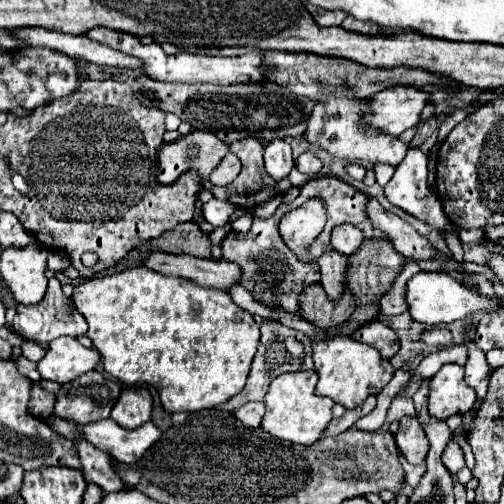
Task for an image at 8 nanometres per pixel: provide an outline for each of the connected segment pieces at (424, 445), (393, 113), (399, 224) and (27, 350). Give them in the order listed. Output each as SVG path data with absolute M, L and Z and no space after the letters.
M406 416L400 420L400 430L396 434L396 444L402 452L402 456L410 464L422 464L428 454L428 438L426 432L422 430L420 422L414 416Z
M390 86L372 96L372 108L366 114L366 122L382 132L400 136L420 122L420 114L430 102L428 98L430 94L420 88Z
M368 198L366 202L366 218L374 228L382 230L394 244L394 248L412 260L432 258L434 250L426 238L422 238L410 224L406 224L396 214L384 210L376 198Z
M24 340L20 348L22 348L22 356L26 356L26 358L32 360L32 362L38 362L38 360L44 356L44 352L46 352L40 344L30 342L30 340Z

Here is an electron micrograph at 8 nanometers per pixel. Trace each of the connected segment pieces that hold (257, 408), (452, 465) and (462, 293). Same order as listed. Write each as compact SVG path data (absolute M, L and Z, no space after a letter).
M248 402L244 406L240 406L238 410L234 410L234 416L236 420L240 420L244 426L250 426L250 428L256 428L260 426L260 420L264 416L264 404L262 402Z
M452 440L448 444L448 448L444 450L442 454L442 460L444 460L444 466L452 472L452 474L458 474L462 468L464 468L464 454L462 454L462 448Z
M418 272L408 280L408 290L406 290L406 300L410 314L416 322L424 322L428 326L436 324L448 324L454 320L466 320L472 318L478 312L490 312L492 308L492 298L486 294L480 294L478 290L468 288L466 284L454 280L446 272Z

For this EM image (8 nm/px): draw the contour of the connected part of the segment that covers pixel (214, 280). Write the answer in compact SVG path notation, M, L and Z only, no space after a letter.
M150 252L142 264L158 274L186 278L204 288L228 290L234 282L240 280L238 264L232 264L222 258L214 260L214 258L196 258L188 254Z

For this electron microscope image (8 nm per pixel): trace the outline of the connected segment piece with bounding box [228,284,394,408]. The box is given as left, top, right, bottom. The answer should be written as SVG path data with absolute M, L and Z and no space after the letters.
M234 284L228 290L228 294L240 308L248 310L250 314L258 314L262 318L272 318L272 320L282 320L284 326L304 332L312 340L312 350L314 350L312 360L314 360L314 366L318 372L318 384L316 384L318 396L328 396L346 408L356 408L358 404L362 404L362 400L366 396L380 394L380 390L392 380L394 368L392 368L390 360L384 360L380 356L380 352L376 352L376 348L364 346L348 336L332 336L330 338L330 336L326 336L326 332L322 328L316 328L314 324L304 322L300 316L280 316L280 312L272 314L272 312L268 312L268 308L264 308L260 302L256 302L252 298L252 294L246 288L242 288L240 284Z

